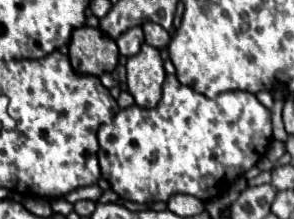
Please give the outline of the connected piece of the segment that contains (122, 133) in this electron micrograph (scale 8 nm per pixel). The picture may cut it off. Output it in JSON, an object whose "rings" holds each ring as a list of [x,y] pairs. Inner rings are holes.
{"rings":[[[167,75],[163,83],[163,97],[157,107],[149,111],[137,105],[121,109],[109,125],[103,125],[99,129],[97,137],[101,141],[97,157],[103,169],[103,177],[111,183],[113,191],[129,201],[153,203],[167,201],[175,193],[187,193],[201,201],[217,197],[219,193],[223,193],[227,183],[235,181],[237,175],[243,175],[259,161],[273,135],[271,113],[257,101],[253,93],[227,91],[217,95],[215,99],[207,99],[205,95],[195,93],[191,87],[179,83],[175,75]]]}

